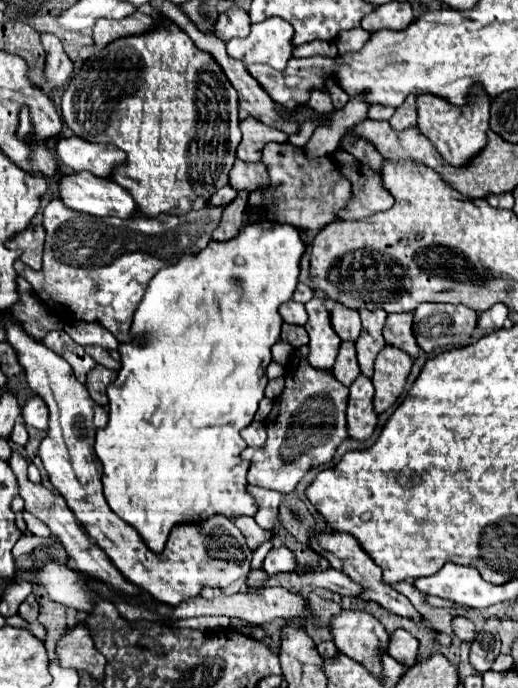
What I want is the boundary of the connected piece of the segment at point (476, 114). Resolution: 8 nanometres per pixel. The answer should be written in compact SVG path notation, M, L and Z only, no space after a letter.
M479 84L469 90L467 102L463 106L455 106L431 94L417 96L417 128L431 140L431 144L441 152L441 156L453 166L467 164L469 158L473 158L487 144L485 132L489 130L489 118L491 118L489 96L487 92L483 92Z

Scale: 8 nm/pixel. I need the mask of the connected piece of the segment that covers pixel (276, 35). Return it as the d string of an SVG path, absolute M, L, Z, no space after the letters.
M267 18L259 24L251 24L247 38L231 38L227 42L227 54L249 64L267 64L275 70L283 70L291 58L293 28L283 18Z

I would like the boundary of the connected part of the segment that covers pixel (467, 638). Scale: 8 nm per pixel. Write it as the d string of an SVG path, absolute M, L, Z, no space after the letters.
M455 616L453 618L453 632L463 642L471 642L475 638L475 626L473 626L473 622L469 618L463 618L463 616Z

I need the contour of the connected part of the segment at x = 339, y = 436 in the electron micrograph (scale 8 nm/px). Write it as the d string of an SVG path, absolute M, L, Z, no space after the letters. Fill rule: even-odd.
M307 346L299 348L285 372L285 390L273 402L271 416L265 420L267 442L261 448L241 452L251 462L247 480L253 486L289 494L297 482L313 468L331 462L337 446L347 438L347 396L349 388L335 380L333 372L319 372L307 364Z

